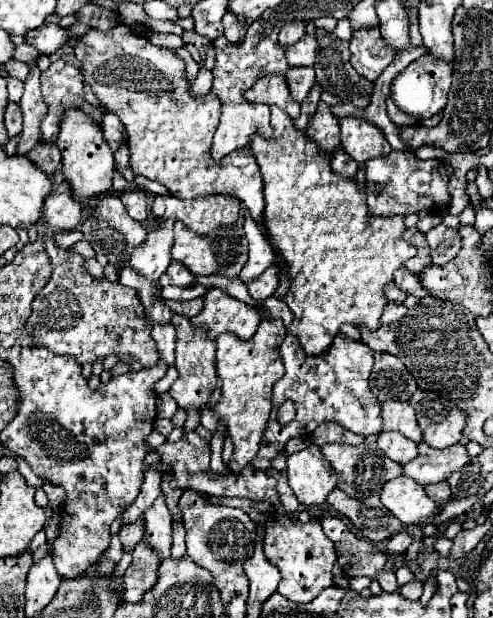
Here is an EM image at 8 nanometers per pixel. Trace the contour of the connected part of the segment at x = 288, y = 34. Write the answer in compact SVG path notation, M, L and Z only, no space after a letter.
M306 21L286 23L286 25L280 29L278 43L280 43L282 47L290 47L290 45L294 45L302 35L306 35Z

